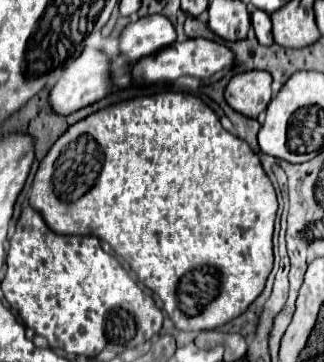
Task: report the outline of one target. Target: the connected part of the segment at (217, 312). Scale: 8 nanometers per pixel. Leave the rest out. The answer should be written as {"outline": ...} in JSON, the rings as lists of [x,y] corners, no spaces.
{"outline":[[[156,93],[148,97],[134,97],[106,109],[100,109],[86,119],[68,127],[68,131],[52,145],[48,155],[42,159],[32,191],[30,191],[30,207],[42,213],[44,221],[52,231],[60,235],[96,235],[98,239],[110,243],[116,255],[122,255],[132,271],[136,271],[140,283],[152,289],[162,301],[164,311],[174,321],[174,325],[182,331],[204,331],[226,325],[228,321],[242,315],[248,305],[262,293],[264,283],[272,271],[274,253],[272,253],[272,233],[274,233],[274,217],[276,217],[276,193],[274,187],[264,173],[258,157],[252,153],[246,141],[230,135],[214,115],[214,111],[204,105],[202,99],[188,93]]]}

